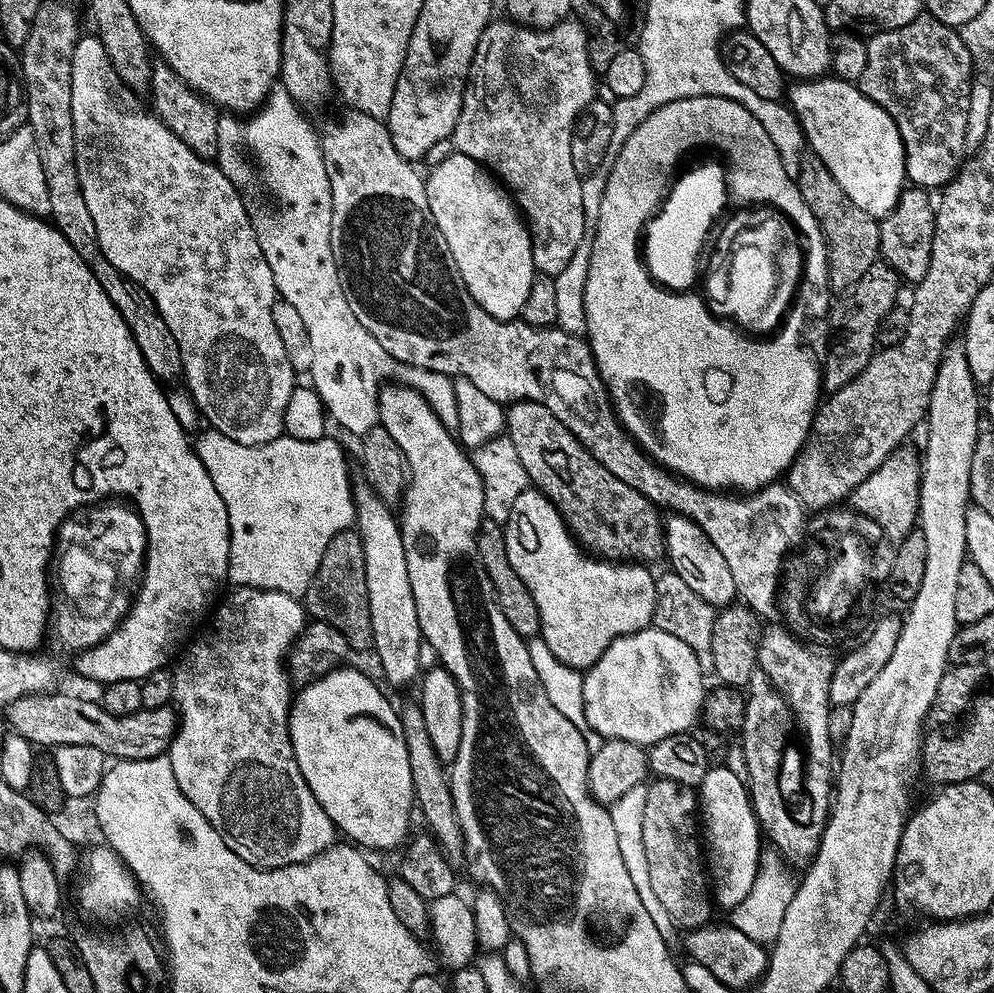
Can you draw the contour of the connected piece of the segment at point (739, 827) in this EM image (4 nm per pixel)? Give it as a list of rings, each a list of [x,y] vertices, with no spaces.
[[[709,767],[706,778],[700,783],[698,789],[698,808],[702,813],[702,836],[706,841],[706,860],[710,865],[710,880],[714,885],[714,900],[729,910],[735,910],[750,898],[750,894],[758,887],[758,881],[762,875],[760,869],[760,840],[762,841],[762,829],[759,819],[752,805],[752,797],[749,793],[749,785],[745,777],[739,772],[732,771],[731,767]]]

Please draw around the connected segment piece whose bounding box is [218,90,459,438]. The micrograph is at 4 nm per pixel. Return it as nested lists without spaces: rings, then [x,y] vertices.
[[[283,90],[273,91],[264,101],[262,107],[239,128],[236,124],[225,123],[220,142],[218,167],[237,186],[248,184],[252,180],[252,172],[244,161],[244,156],[236,147],[245,144],[252,151],[256,164],[260,167],[260,176],[268,187],[268,192],[281,204],[276,216],[256,216],[254,223],[260,239],[262,250],[266,254],[266,262],[270,262],[270,270],[274,274],[274,282],[279,299],[290,302],[294,310],[298,310],[306,330],[310,333],[310,347],[314,349],[314,366],[310,373],[311,387],[316,389],[324,404],[324,411],[332,416],[355,438],[367,435],[368,431],[378,424],[380,411],[380,389],[385,382],[398,378],[406,388],[413,388],[434,410],[434,414],[444,423],[446,430],[456,434],[459,430],[458,400],[455,398],[453,377],[438,374],[421,368],[411,368],[408,364],[400,364],[386,350],[382,350],[382,342],[354,318],[354,310],[350,310],[350,302],[346,302],[346,294],[342,294],[342,282],[338,278],[338,266],[332,249],[332,223],[334,222],[334,202],[330,178],[324,172],[324,151],[320,145],[321,133],[312,129],[312,124],[304,116],[299,104]]]

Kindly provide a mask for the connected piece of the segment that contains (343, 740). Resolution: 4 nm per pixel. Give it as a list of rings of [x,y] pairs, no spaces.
[[[341,666],[336,671],[329,673],[328,676],[312,681],[308,688],[305,688],[295,697],[292,705],[292,717],[290,718],[290,734],[292,735],[294,754],[298,758],[298,766],[302,770],[302,774],[306,778],[306,786],[310,786],[314,798],[318,798],[322,810],[326,810],[326,814],[330,814],[330,818],[335,822],[337,829],[343,835],[345,832],[352,839],[349,841],[361,849],[369,850],[368,848],[373,848],[376,852],[392,852],[395,848],[401,847],[400,849],[403,849],[409,843],[410,835],[408,836],[408,831],[412,828],[412,812],[414,816],[414,809],[417,807],[414,774],[410,770],[410,750],[406,750],[406,738],[403,734],[397,705],[392,705],[384,697],[383,690],[366,673],[350,667]]]

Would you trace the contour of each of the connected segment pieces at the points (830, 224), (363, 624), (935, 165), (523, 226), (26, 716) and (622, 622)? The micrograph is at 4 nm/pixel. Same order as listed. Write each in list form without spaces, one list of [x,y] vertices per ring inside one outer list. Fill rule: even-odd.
[[[817,158],[805,159],[796,177],[800,193],[824,231],[829,244],[830,287],[842,292],[855,289],[866,272],[881,261],[881,230],[879,219],[854,206],[842,186],[826,165]]]
[[[355,531],[339,532],[326,546],[318,574],[302,603],[313,621],[328,623],[346,638],[351,651],[371,653],[374,642],[374,622],[370,618],[370,590],[366,590],[366,550],[358,543]]]
[[[925,12],[902,30],[871,37],[868,49],[869,65],[858,87],[899,126],[907,150],[909,181],[930,192],[947,187],[963,168],[966,146],[970,144],[970,98],[975,72],[963,35]]]
[[[455,154],[442,165],[433,167],[430,173],[432,177],[429,175],[426,180],[430,210],[434,214],[434,222],[442,238],[446,238],[446,246],[456,263],[465,288],[470,290],[474,302],[478,302],[478,306],[482,306],[486,314],[499,320],[520,318],[538,273],[534,266],[532,235],[528,232],[528,225],[516,201],[483,164],[474,162],[468,156]]]
[[[56,695],[27,696],[7,705],[7,727],[15,735],[26,738],[26,742],[30,742],[37,749],[90,746],[102,750],[105,756],[120,762],[153,760],[169,755],[172,739],[178,731],[178,712],[175,707],[159,708],[153,712],[145,710],[133,716],[115,716],[97,701],[95,704],[94,701],[83,700],[80,696]]]
[[[527,490],[514,503],[512,513],[509,516],[506,527],[504,528],[504,537],[506,538],[506,550],[510,554],[510,566],[514,566],[514,570],[518,573],[518,578],[522,578],[522,582],[526,582],[526,586],[530,590],[530,594],[534,594],[534,602],[538,602],[538,614],[542,618],[542,630],[540,636],[553,651],[558,662],[566,667],[577,670],[587,670],[600,661],[602,654],[606,654],[606,650],[615,640],[623,636],[629,636],[635,632],[643,632],[645,628],[653,627],[656,618],[656,582],[657,577],[651,576],[647,567],[641,566],[636,562],[609,562],[599,558],[593,558],[587,551],[582,550],[575,536],[568,530],[567,524],[560,516],[560,511],[556,509],[555,504],[539,490]]]

